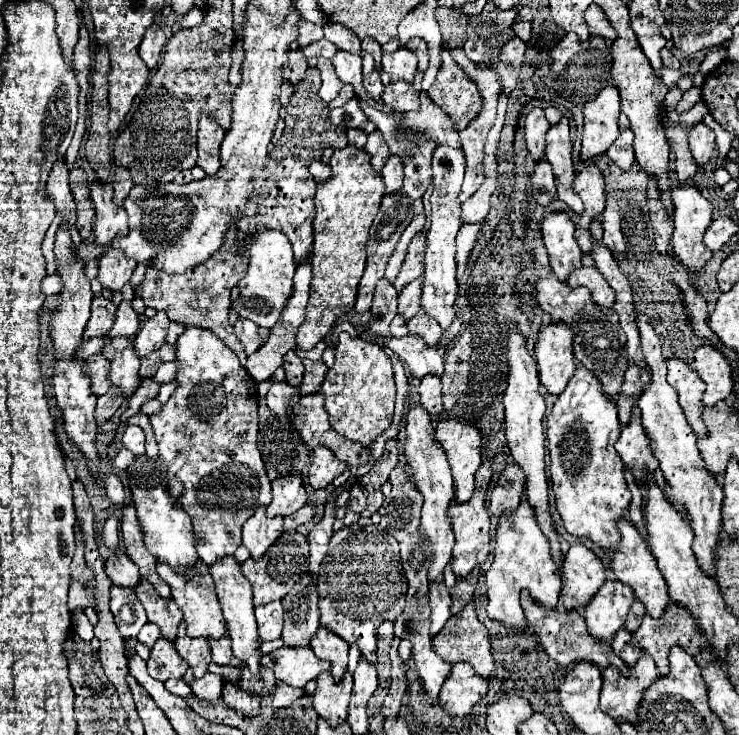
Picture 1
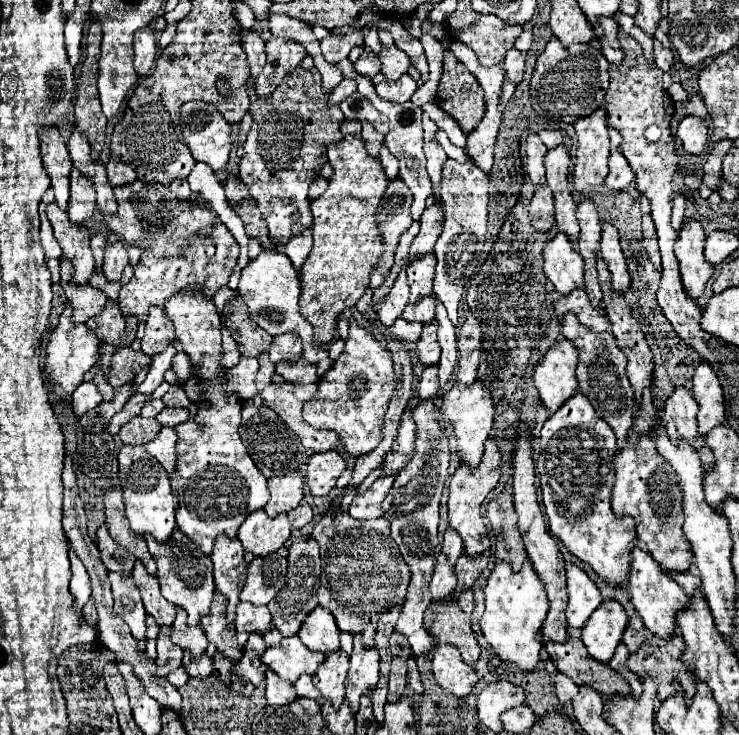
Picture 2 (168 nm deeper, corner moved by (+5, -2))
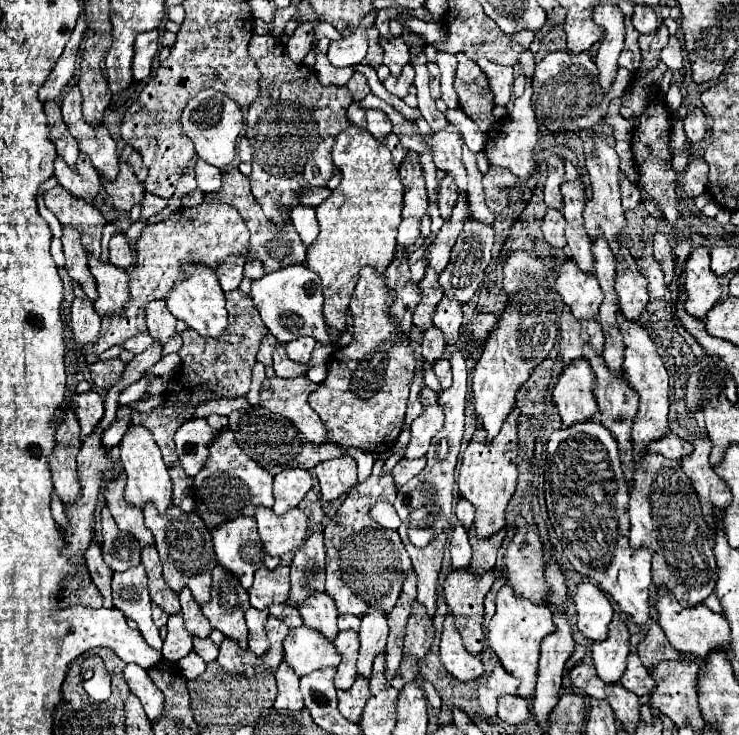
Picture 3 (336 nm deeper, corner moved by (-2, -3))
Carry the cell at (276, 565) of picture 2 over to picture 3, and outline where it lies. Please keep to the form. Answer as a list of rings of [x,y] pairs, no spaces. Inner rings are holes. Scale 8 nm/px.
[[[279,564],[275,570],[261,566],[255,572],[255,582],[249,588],[249,602],[253,608],[263,610],[271,604],[283,604],[289,592],[289,566]]]

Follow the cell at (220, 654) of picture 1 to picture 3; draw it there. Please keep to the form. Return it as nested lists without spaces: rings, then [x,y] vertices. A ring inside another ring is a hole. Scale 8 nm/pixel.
[[[221,566],[213,568],[213,586],[211,586],[211,602],[201,610],[211,622],[213,628],[221,630],[225,638],[237,642],[241,650],[247,648],[247,626],[245,626],[245,610],[249,606],[247,592],[241,582]]]

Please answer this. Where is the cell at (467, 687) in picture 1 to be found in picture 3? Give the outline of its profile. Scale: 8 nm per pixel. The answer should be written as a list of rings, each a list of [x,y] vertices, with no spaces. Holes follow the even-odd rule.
[[[447,614],[445,616],[445,624],[443,624],[443,634],[441,634],[441,644],[439,644],[439,658],[445,666],[445,670],[457,678],[459,682],[471,682],[471,680],[479,680],[483,674],[483,666],[481,666],[481,658],[473,656],[465,650],[463,640],[457,632],[457,628],[453,626],[453,616]]]

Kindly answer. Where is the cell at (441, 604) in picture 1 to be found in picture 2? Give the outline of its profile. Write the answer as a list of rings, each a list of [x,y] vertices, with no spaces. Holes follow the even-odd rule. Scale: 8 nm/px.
[[[440,553],[432,581],[430,581],[430,591],[432,591],[432,599],[434,601],[444,601],[452,595],[456,587],[456,573],[454,567],[448,563],[446,553]]]

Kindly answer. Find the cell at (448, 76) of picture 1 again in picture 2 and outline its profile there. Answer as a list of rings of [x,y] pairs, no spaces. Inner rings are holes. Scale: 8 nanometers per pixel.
[[[446,49],[444,73],[438,85],[436,103],[448,115],[452,115],[460,123],[460,127],[464,127],[464,133],[470,133],[484,117],[484,93],[466,65],[464,71],[460,65],[462,63],[454,57],[454,53]]]

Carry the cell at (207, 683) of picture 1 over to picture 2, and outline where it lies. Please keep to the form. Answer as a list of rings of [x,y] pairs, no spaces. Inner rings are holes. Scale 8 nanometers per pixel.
[[[202,653],[200,657],[190,657],[190,663],[186,665],[186,671],[190,677],[206,677],[212,673],[212,657]]]

